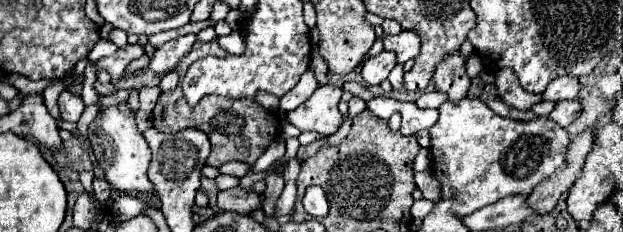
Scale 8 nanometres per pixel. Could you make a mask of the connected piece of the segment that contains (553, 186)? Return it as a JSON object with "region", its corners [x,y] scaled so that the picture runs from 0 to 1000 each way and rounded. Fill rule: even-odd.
{"region":[[[950,552],[931,569],[921,612],[912,638],[909,664],[909,698],[905,716],[899,716],[892,733],[889,759],[883,759],[880,776],[873,776],[867,802],[860,802],[854,853],[848,853],[848,888],[857,905],[857,931],[876,922],[883,914],[896,853],[918,802],[918,784],[931,759],[931,724],[937,698],[937,672],[944,664],[944,647],[950,638]]]}

